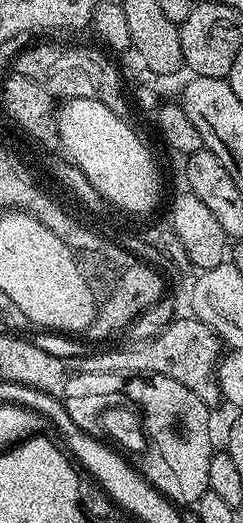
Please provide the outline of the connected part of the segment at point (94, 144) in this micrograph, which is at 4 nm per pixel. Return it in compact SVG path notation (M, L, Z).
M67 99L58 111L58 141L61 150L66 150L65 158L83 171L84 177L96 190L101 189L103 197L114 199L119 212L134 207L137 212L150 213L158 203L158 167L154 164L153 153L130 125L127 120L116 117L108 105L100 105L100 101Z

